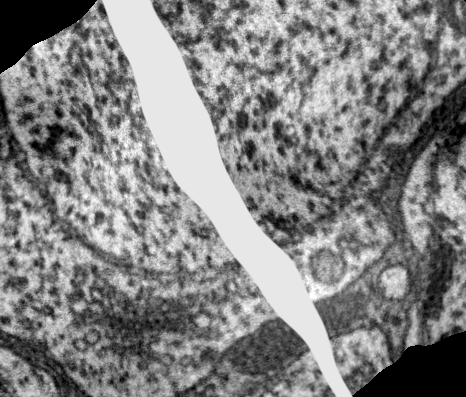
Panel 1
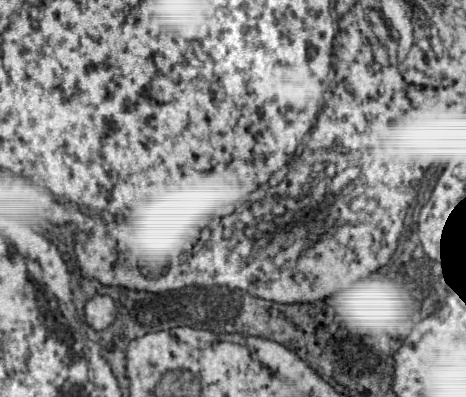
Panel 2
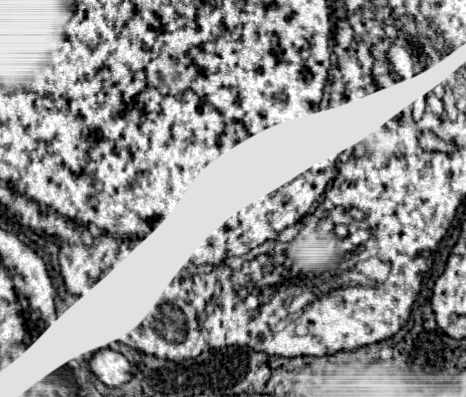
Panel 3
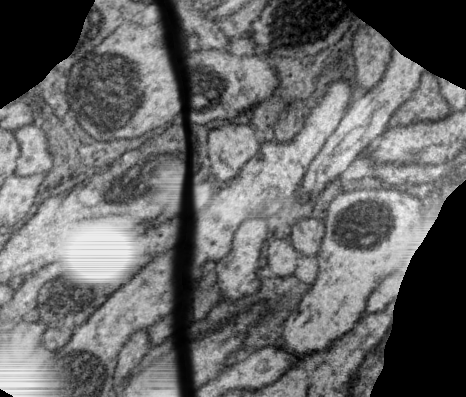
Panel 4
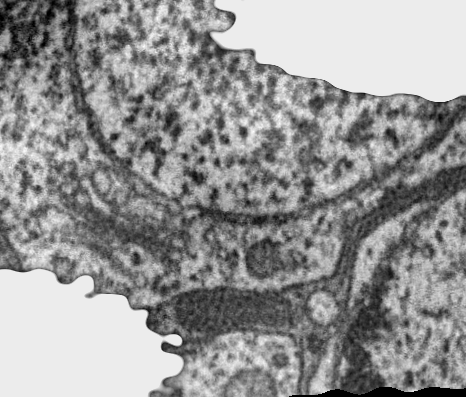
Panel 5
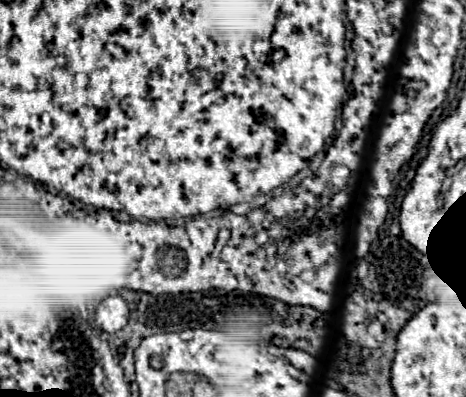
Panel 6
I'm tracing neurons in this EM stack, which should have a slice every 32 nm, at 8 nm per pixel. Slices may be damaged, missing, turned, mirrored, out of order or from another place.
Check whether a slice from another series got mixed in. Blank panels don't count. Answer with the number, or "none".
4

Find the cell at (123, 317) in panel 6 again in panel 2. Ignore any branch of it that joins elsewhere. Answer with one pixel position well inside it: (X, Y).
(100, 312)

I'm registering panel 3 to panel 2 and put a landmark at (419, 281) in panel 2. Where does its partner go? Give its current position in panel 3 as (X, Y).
(431, 356)

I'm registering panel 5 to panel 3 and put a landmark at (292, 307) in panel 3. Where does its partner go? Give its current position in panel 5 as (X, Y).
(129, 264)

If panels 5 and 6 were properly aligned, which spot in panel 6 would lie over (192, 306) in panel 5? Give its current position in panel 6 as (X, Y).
(251, 306)

